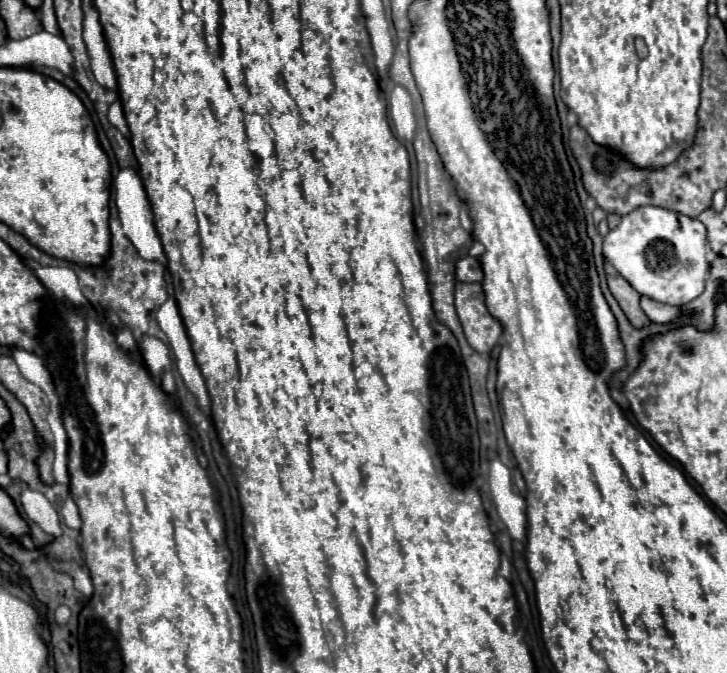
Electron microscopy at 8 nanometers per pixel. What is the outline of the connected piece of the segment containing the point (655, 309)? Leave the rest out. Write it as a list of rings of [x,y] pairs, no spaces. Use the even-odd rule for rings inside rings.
[[[640,296],[640,306],[646,312],[646,316],[650,320],[654,320],[654,322],[666,324],[666,322],[672,322],[674,318],[680,316],[680,308],[668,306],[668,304],[660,304],[660,302],[656,302],[656,300],[648,298],[648,296]]]

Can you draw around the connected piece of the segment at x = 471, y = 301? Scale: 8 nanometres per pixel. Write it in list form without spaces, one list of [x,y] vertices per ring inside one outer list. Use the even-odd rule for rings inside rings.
[[[456,284],[454,306],[464,328],[464,336],[480,354],[488,354],[502,334],[502,326],[494,316],[490,316],[484,298],[482,284]]]

